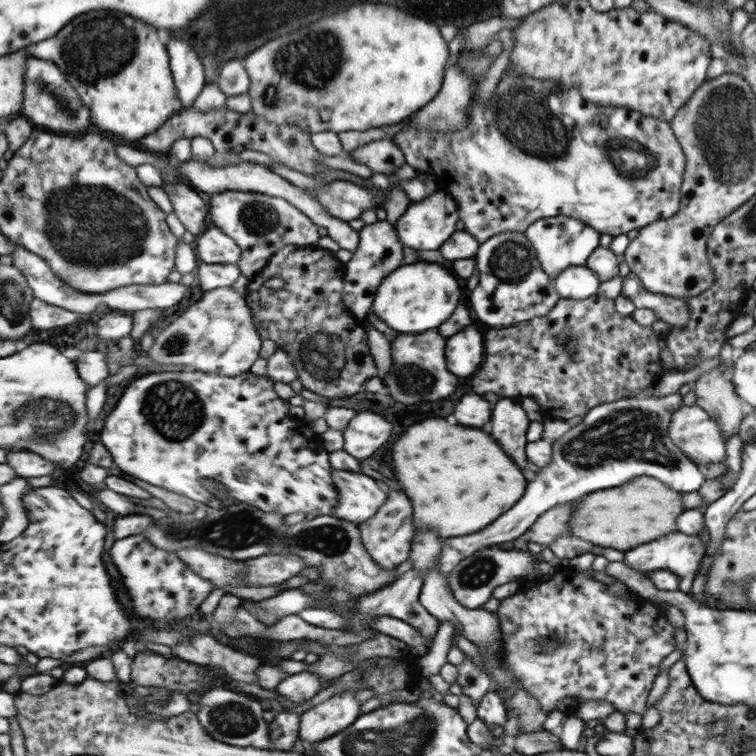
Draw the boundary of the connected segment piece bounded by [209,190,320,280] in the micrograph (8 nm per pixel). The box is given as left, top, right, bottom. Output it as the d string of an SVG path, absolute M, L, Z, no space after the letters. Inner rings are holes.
M226 190L209 196L209 201L214 225L235 238L243 248L245 258L239 265L249 280L261 273L285 246L316 245L320 238L313 219L287 198L261 192Z

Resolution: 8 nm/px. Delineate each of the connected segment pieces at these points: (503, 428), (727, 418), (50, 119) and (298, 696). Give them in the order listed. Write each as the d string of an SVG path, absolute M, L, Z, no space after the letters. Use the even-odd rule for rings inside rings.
M500 397L496 403L496 408L492 412L492 434L522 462L522 471L528 473L528 462L526 462L526 434L530 425L530 420L526 412L520 406L518 398Z
M717 368L702 373L692 384L696 393L696 405L714 414L721 424L726 440L738 435L738 424L742 422L742 401L736 386L728 382L728 377Z
M32 57L29 60L26 77L26 97L22 110L35 123L60 134L86 134L88 128L94 124L93 110L85 105L82 95L69 82L65 71L57 62Z
M303 671L286 678L276 691L291 700L293 703L305 703L318 694L326 684L319 679L317 674Z

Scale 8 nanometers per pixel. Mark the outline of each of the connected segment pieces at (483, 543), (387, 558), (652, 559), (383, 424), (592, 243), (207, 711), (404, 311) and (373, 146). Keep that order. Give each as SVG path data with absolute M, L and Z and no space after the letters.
M674 393L652 398L619 398L590 409L578 426L570 428L564 436L552 443L552 464L546 468L540 467L539 473L532 475L525 496L513 507L514 510L507 510L492 524L476 533L452 537L443 542L438 571L447 576L458 563L477 550L522 538L540 515L553 506L595 491L624 486L638 477L657 478L681 493L700 490L705 485L706 472L674 445L666 430L673 424L672 414L682 405L683 396Z
M390 492L388 500L381 509L368 521L362 523L360 533L364 545L368 548L374 562L384 570L396 569L406 560L409 560L413 548L413 538L416 527L413 525L413 510L410 500L402 492Z
M680 531L665 534L664 537L657 538L652 542L624 551L625 555L622 562L626 562L626 566L630 566L630 568L642 572L642 574L656 571L672 572L680 580L679 590L688 594L698 571L700 571L700 563L704 559L707 549L705 541L702 536L689 535Z
M359 412L350 420L342 437L343 450L350 456L363 460L382 448L392 434L392 424L373 412Z
M569 216L542 218L534 221L524 234L536 251L536 258L541 269L550 277L556 278L563 270L570 266L584 266L589 257L598 249L600 231L594 230L581 219Z
M215 687L210 689L208 693L204 693L196 701L200 705L199 718L214 738L236 746L274 749L270 723L264 718L266 710L258 698L230 689Z
M416 262L400 266L390 276L386 276L376 292L374 306L370 308L382 322L399 333L420 334L424 330L440 326L450 318L460 300L458 280L438 264Z
M390 139L365 144L346 155L359 163L366 164L374 173L380 172L380 174L395 173L406 163L404 153Z

